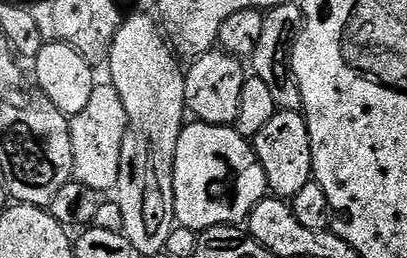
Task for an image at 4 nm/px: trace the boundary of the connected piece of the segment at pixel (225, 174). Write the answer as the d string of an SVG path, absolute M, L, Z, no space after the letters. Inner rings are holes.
M189 121L181 128L173 166L176 222L180 226L200 233L206 231L208 227L244 224L257 203L266 198L268 191L269 182L263 165L257 160L252 142L243 138L237 132L236 126L216 127L210 123Z

